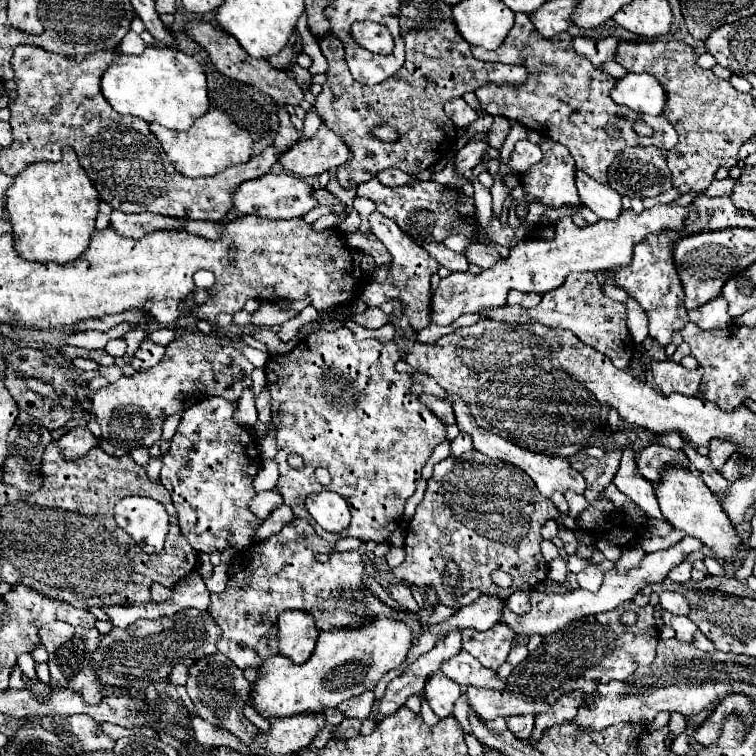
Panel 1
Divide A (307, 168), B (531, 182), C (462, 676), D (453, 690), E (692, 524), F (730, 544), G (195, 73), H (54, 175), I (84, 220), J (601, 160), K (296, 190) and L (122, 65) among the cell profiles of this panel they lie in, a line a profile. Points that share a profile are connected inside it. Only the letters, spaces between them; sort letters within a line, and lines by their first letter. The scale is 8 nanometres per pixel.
A
B
C
D
E F
G L
H I
J
K

